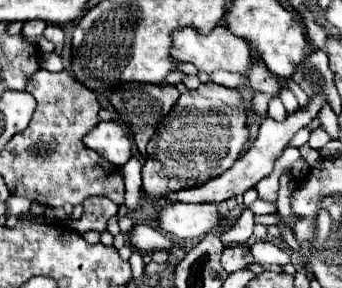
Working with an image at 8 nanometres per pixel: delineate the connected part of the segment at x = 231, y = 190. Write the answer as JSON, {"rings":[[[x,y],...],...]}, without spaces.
{"rings":[[[314,93],[314,97],[310,97],[310,101],[304,107],[298,107],[296,113],[288,113],[288,117],[284,121],[276,121],[272,117],[266,117],[262,121],[262,125],[258,127],[258,135],[254,139],[254,143],[248,147],[248,151],[234,163],[234,167],[230,167],[224,175],[220,175],[218,179],[210,179],[206,181],[202,187],[192,187],[192,189],[182,189],[178,191],[178,195],[170,195],[176,201],[182,203],[220,203],[228,197],[234,195],[242,195],[244,191],[248,191],[250,187],[256,187],[256,183],[262,177],[268,177],[274,169],[276,159],[282,155],[284,147],[288,147],[288,143],[292,141],[292,137],[296,135],[296,131],[300,131],[302,127],[308,127],[310,121],[318,115],[318,111],[326,105],[326,97],[324,93]]]}

